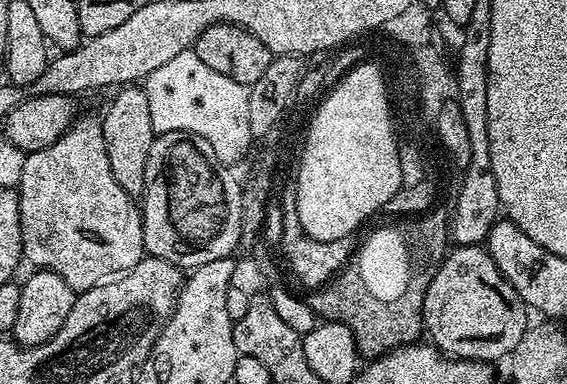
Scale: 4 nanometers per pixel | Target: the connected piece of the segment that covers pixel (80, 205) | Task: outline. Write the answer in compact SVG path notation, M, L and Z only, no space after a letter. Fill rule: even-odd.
M84 115L81 119L79 116L73 122L70 130L62 137L58 137L58 141L54 141L54 145L50 145L46 149L27 152L24 157L24 164L22 165L22 173L20 174L18 194L20 197L20 224L22 225L24 259L27 262L32 262L31 266L33 268L58 273L58 277L62 277L62 281L66 281L66 285L70 285L72 291L77 293L89 291L91 287L96 287L98 284L111 280L113 277L123 275L124 272L130 270L134 265L138 265L140 259L145 258L144 216L137 200L133 196L127 195L122 189L122 185L118 185L118 181L114 179L114 172L110 169L110 157L106 157L104 124L97 116L96 119L92 115Z

